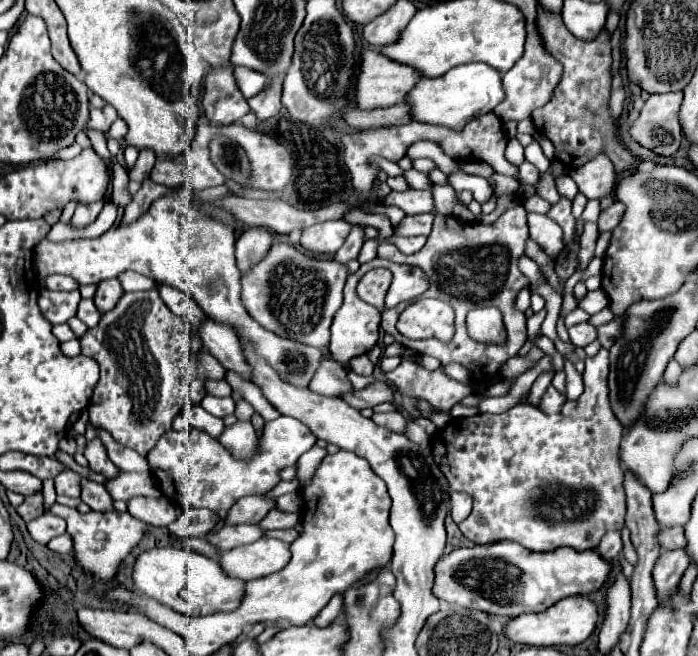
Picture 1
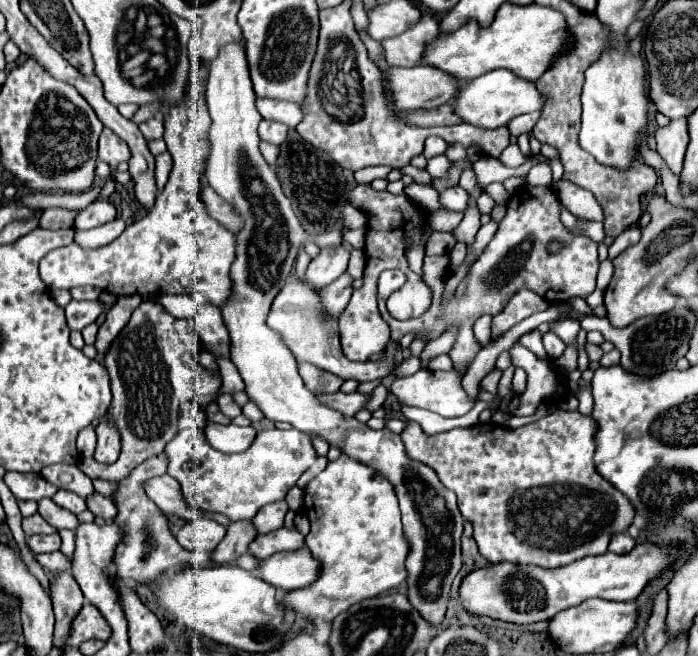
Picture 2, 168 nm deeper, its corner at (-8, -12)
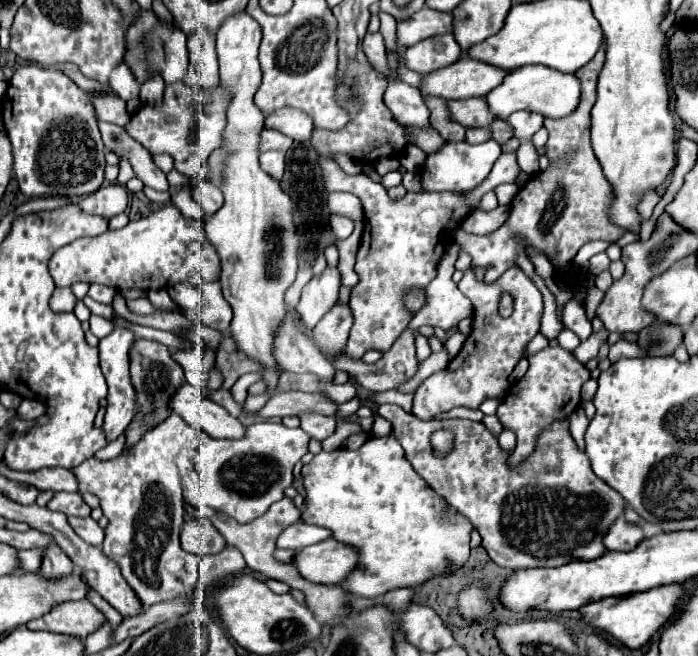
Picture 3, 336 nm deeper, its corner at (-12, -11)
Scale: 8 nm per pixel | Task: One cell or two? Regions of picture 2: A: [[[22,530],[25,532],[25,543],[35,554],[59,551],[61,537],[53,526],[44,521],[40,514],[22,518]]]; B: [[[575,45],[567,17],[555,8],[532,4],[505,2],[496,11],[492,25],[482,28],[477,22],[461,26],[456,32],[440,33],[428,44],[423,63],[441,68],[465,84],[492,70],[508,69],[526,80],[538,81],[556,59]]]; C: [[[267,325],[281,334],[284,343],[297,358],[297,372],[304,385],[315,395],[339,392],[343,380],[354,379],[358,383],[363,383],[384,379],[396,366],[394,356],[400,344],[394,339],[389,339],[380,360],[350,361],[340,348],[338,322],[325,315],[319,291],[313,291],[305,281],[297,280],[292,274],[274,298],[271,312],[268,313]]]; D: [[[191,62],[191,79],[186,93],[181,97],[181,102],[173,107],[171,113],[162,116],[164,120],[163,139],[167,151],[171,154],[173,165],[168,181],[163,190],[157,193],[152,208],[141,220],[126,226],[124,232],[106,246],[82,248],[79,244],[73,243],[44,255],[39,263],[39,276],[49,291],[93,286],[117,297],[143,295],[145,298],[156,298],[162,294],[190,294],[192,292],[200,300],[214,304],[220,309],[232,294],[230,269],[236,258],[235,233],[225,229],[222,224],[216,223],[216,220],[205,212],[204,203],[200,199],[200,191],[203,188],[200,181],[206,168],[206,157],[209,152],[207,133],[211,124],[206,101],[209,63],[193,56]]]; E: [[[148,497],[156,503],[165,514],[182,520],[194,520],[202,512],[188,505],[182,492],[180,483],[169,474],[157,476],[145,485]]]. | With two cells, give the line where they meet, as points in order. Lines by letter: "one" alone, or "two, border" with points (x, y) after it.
A: two, border (56, 532), (36, 533), (27, 537)
B: one
C: two, border (297, 361), (308, 361), (343, 379)
D: one
E: one

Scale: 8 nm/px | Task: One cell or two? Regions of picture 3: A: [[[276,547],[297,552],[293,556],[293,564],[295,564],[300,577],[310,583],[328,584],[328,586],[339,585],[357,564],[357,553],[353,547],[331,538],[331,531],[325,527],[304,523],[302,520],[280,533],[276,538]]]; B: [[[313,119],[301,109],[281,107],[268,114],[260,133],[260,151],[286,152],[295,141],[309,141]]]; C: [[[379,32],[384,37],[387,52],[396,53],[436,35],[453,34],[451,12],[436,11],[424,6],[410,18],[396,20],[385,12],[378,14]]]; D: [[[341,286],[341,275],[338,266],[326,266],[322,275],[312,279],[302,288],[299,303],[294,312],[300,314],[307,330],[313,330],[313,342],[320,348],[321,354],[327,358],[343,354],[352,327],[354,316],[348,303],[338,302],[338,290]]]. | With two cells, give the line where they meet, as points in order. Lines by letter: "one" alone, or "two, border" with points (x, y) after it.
A: two, border (330, 538), (304, 546), (297, 552)
B: two, border (265, 126), (282, 131), (293, 139)
C: two, border (397, 20), (395, 23), (395, 42), (398, 51)
D: two, border (337, 302), (322, 316), (313, 327), (313, 330)

